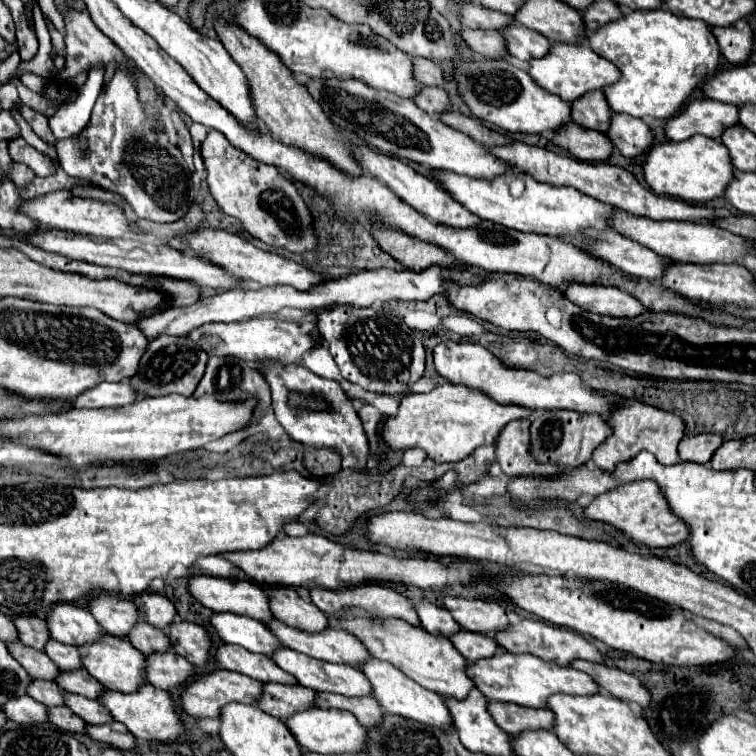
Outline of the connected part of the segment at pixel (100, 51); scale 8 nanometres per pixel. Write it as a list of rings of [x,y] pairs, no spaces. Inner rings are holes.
[[[68,8],[64,14],[64,26],[66,70],[60,72],[62,80],[72,80],[76,74],[92,68],[96,62],[108,64],[114,60],[120,66],[126,62],[120,48],[116,48],[116,44],[112,44],[112,40],[92,24],[86,10]]]

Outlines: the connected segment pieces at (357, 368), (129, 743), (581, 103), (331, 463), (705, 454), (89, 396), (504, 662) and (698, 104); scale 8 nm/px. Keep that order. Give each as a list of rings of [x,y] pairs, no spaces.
[[[334,306],[326,312],[314,312],[316,326],[320,330],[320,336],[328,342],[330,354],[338,368],[342,370],[342,376],[364,390],[380,392],[380,394],[404,394],[408,386],[412,386],[418,378],[424,374],[424,346],[420,342],[418,332],[410,330],[400,316],[386,310],[374,310],[374,308],[348,308],[348,306]]]
[[[106,722],[106,724],[88,724],[86,734],[92,740],[108,744],[118,750],[132,750],[136,746],[136,738],[126,730],[120,722]]]
[[[586,92],[586,96],[574,100],[570,104],[572,108],[572,120],[584,128],[592,128],[598,132],[608,130],[608,122],[612,116],[610,106],[604,100],[604,94],[598,92]]]
[[[306,448],[304,452],[304,466],[314,478],[326,478],[336,474],[340,470],[340,454],[334,450],[316,450],[316,448]]]
[[[696,434],[696,436],[686,436],[680,446],[678,454],[682,462],[698,462],[698,464],[708,464],[714,456],[714,452],[720,448],[724,438],[720,434]]]
[[[102,382],[96,388],[80,394],[74,402],[76,408],[120,408],[126,404],[134,404],[136,400],[138,392],[134,392],[128,382]]]
[[[498,652],[490,658],[482,658],[478,662],[466,662],[466,676],[474,680],[474,686],[488,698],[500,702],[512,702],[520,706],[546,708],[546,698],[552,694],[596,694],[600,688],[590,680],[588,674],[578,672],[574,668],[558,668],[550,662],[538,660],[538,656],[530,654],[512,654]]]
[[[692,100],[666,122],[666,138],[680,142],[694,134],[718,138],[724,128],[738,124],[738,108],[714,100]]]

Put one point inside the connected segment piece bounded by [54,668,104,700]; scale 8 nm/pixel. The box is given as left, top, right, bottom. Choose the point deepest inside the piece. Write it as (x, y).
(79, 682)

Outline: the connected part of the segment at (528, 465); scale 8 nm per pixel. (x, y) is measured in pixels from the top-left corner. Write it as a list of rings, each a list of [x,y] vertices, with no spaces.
[[[516,420],[506,424],[496,442],[496,458],[504,474],[514,476],[554,476],[562,466],[542,464],[530,454],[530,420]]]

